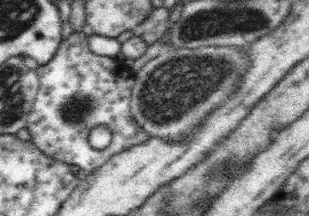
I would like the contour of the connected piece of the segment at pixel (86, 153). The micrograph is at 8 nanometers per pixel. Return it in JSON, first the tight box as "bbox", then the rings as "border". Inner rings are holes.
{"bbox":[26,32,149,174],"border":[[[83,32],[67,33],[54,57],[47,64],[37,67],[36,73],[39,76],[40,87],[27,115],[26,130],[32,136],[33,144],[53,159],[63,161],[68,165],[78,165],[80,173],[91,174],[112,156],[134,145],[140,145],[149,138],[147,133],[137,125],[129,104],[136,73],[124,64],[122,56],[102,57],[92,53],[92,48],[89,47],[89,36]],[[98,125],[107,125],[112,132],[112,141],[105,150],[94,149],[88,141],[90,129]]]}

